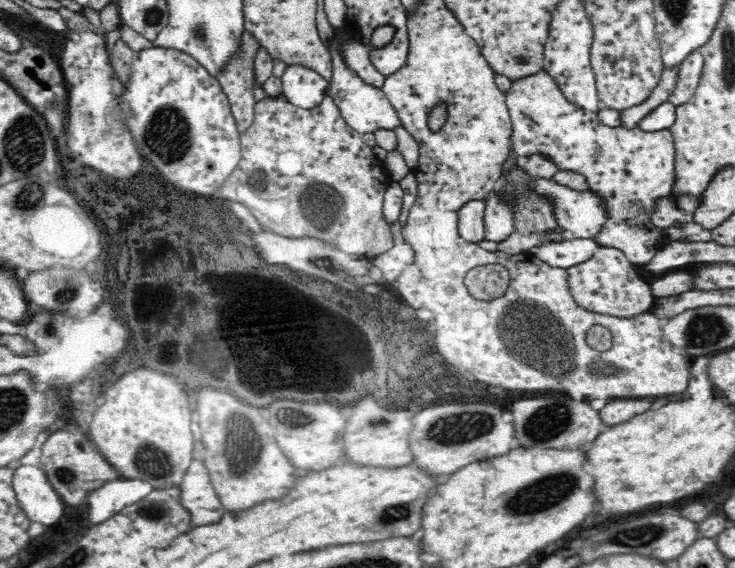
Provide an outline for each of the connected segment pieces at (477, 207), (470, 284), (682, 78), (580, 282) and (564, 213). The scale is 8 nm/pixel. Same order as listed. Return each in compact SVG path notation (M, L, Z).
M471 200L464 204L457 215L457 227L462 240L474 244L476 247L484 240L483 216L486 202Z
M499 264L472 268L464 277L464 284L472 298L478 301L492 301L501 298L508 288L509 274Z
M699 51L689 55L680 65L678 84L675 92L670 96L669 101L680 106L686 104L694 97L695 90L698 88L699 80L703 70L703 56Z
M599 246L592 258L565 271L569 296L592 315L634 318L638 314L654 314L657 310L659 298L652 295L650 285L640 278L635 265L617 248Z
M536 179L535 188L538 193L551 196L556 207L556 221L567 233L568 237L578 239L595 239L596 234L602 230L606 220L610 218L610 211L606 205L606 197L594 189L578 190L564 186L554 179Z

